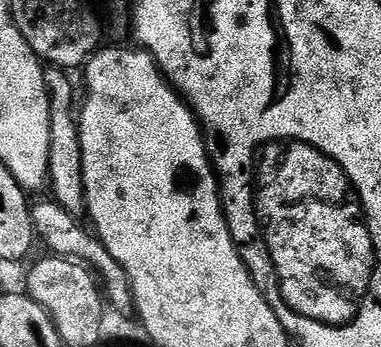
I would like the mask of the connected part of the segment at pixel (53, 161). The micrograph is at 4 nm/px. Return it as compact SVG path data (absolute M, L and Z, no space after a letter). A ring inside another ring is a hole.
M57 67L46 69L46 86L50 93L50 114L52 115L52 143L49 147L49 188L53 191L53 200L59 203L66 212L76 220L83 220L86 212L86 192L83 187L83 149L80 147L79 129L76 116L76 101L74 105L74 87L65 70Z

